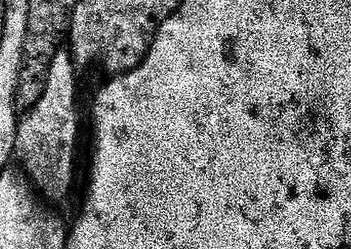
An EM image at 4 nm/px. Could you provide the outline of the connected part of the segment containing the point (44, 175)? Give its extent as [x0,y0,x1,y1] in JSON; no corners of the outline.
[16,52,80,201]

